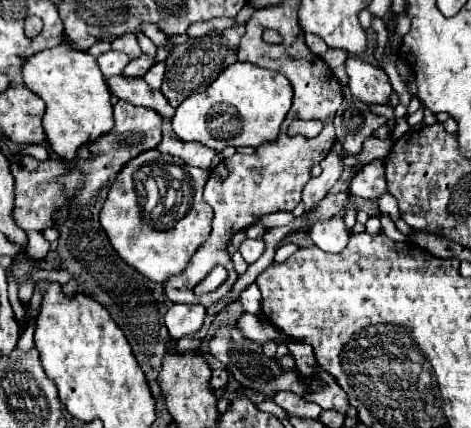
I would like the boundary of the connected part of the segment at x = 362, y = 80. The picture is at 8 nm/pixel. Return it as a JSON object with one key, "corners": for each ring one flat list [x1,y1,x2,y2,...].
{"corners":[[348,58,346,64,350,92,366,104,388,104,392,92,390,80,380,66,372,66,360,58]]}

